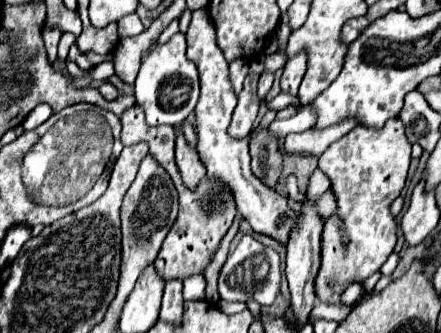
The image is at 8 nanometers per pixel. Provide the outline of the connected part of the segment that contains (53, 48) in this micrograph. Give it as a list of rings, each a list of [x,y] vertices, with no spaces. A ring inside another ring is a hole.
[[[45,27],[45,31],[43,31],[43,41],[45,41],[45,49],[47,49],[51,63],[57,59],[57,45],[59,45],[61,35],[63,35],[63,31],[57,27]]]

